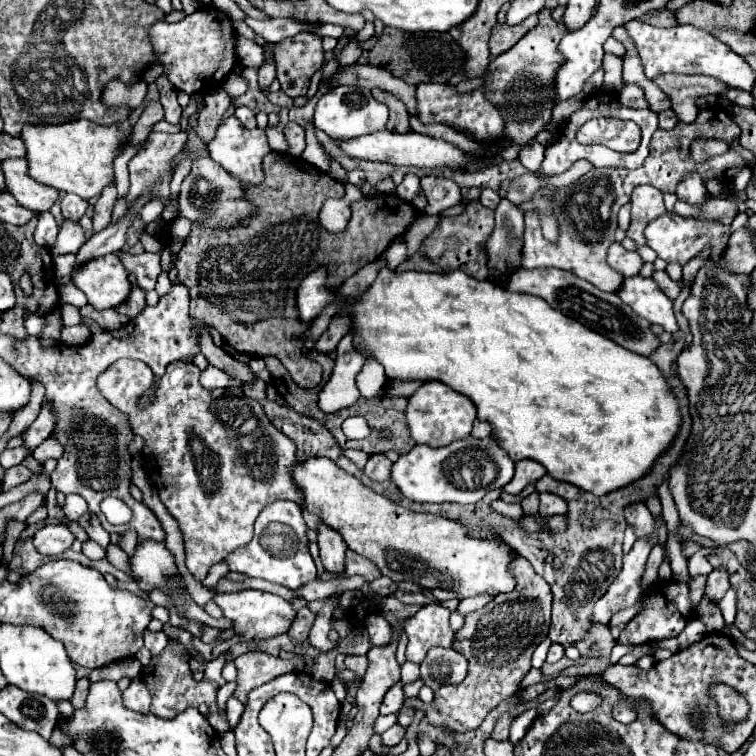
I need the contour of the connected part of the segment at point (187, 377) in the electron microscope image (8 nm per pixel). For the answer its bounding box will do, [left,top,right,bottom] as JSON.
[97,359,303,582]

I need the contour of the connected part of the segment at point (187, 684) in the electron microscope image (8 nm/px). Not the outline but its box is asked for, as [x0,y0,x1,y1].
[143,640,231,732]

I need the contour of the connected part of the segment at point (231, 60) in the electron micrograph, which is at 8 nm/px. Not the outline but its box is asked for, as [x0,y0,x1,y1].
[149,8,237,94]

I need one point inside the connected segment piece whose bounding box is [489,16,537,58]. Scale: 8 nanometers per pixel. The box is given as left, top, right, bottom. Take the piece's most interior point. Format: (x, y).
(503, 37)

